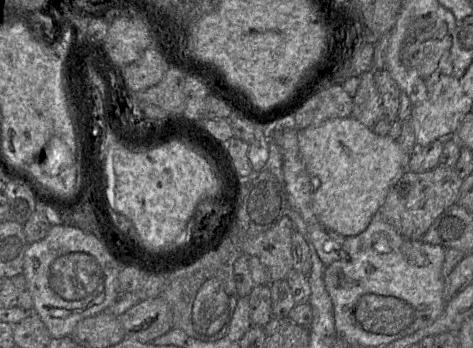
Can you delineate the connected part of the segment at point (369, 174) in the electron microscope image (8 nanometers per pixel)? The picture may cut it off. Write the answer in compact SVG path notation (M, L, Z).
M352 116L299 130L298 145L313 180L313 212L321 224L343 236L357 235L368 227L392 185L407 169L410 156L396 140L376 134Z

